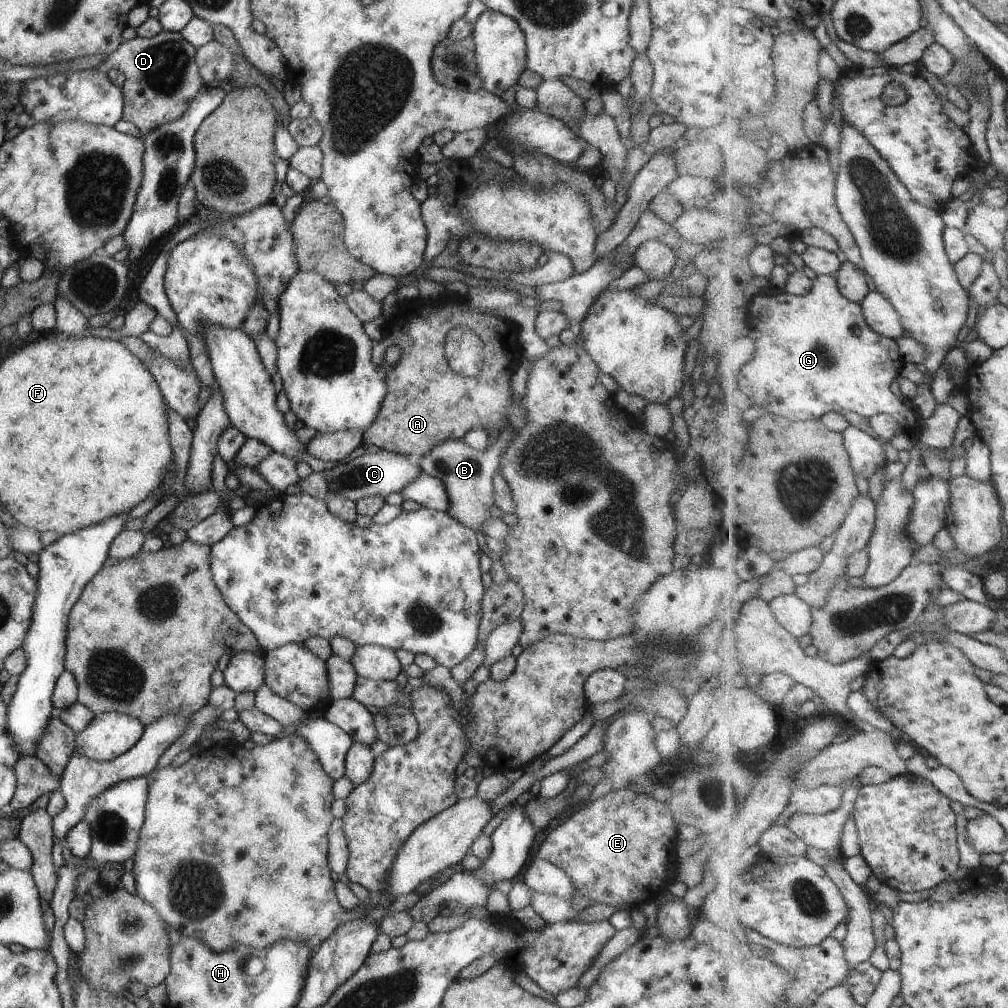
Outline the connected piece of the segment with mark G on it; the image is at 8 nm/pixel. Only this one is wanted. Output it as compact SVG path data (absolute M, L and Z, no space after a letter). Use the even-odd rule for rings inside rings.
M818 275L813 279L814 285L811 292L805 296L790 295L783 290L776 289L773 286L754 284L749 286L738 286L729 294L730 312L727 316L736 316L739 319L739 328L749 337L751 337L756 344L756 353L752 361L749 361L737 374L735 383L732 386L737 396L748 407L749 413L756 407L756 404L764 408L765 414L773 414L782 416L795 421L808 421L809 419L819 419L825 416L827 412L838 412L839 410L851 410L864 417L872 417L881 413L893 415L901 426L899 434L906 433L915 437L919 435L921 424L924 422L923 416L916 412L915 405L912 401L899 398L891 392L891 384L900 373L902 364L901 354L899 354L899 344L895 339L884 337L877 334L871 327L870 323L866 321L863 307L860 304L855 304L847 300L843 296L842 291L839 290L838 280L832 275Z

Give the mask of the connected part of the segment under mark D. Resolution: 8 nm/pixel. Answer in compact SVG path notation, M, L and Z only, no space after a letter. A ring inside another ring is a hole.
M161 29L149 38L136 34L132 39L122 40L95 68L106 74L111 67L117 67L123 73L121 119L137 127L139 138L145 137L163 123L177 120L203 86L204 82L194 61L195 49L178 32Z

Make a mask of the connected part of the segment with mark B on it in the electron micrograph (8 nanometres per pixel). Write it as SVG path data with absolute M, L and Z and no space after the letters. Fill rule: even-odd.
M505 421L495 444L489 450L476 451L462 439L445 439L435 443L417 459L418 466L423 473L431 474L443 483L449 505L446 513L475 533L481 532L479 525L490 517L487 508L494 504L491 496L491 477L497 472L499 455L505 450L506 444L513 435L514 432L509 422Z

